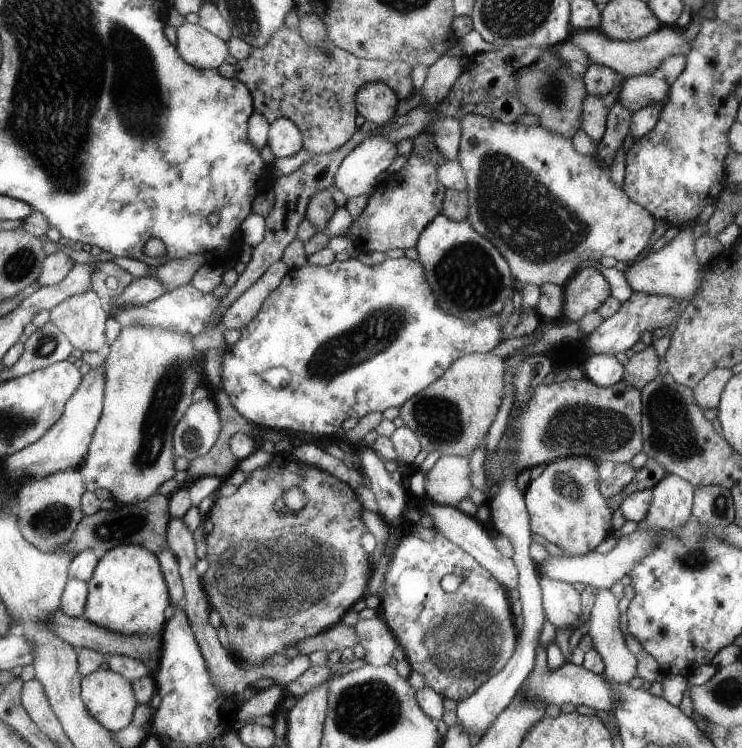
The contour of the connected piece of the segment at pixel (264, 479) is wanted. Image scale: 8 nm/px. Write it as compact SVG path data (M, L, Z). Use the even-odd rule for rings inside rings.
M273 453L272 459L263 467L258 467L253 472L247 475L246 482L242 482L232 494L232 496L215 497L214 505L206 514L206 519L213 522L212 532L205 534L205 542L207 546L207 555L205 558L209 562L209 568L202 576L204 590L208 596L208 602L212 609L220 613L222 617L222 625L226 628L229 643L231 644L231 655L235 656L247 665L264 664L266 660L270 660L274 654L282 653L289 646L294 646L298 642L305 641L310 638L328 630L331 626L337 625L342 620L342 616L348 612L348 608L352 608L358 600L362 600L364 590L366 590L366 582L370 578L370 564L368 564L368 556L360 546L360 536L366 532L366 526L360 518L364 506L358 500L356 492L352 490L349 483L342 482L336 475L330 474L329 471L322 470L318 466L306 466L302 462L298 462L298 458L292 458L292 454L277 454ZM290 488L302 488L308 502L302 510L290 510L284 504L284 492Z

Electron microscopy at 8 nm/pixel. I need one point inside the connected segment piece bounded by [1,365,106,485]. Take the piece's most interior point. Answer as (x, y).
(64, 447)

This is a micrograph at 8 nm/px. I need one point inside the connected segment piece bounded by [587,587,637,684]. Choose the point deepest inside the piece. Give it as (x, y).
(603, 628)

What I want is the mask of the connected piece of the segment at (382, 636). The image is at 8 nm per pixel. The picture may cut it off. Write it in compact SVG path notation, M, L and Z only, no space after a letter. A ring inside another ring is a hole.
M378 616L357 621L353 629L365 650L363 659L366 665L379 667L392 660L392 654L399 644L388 625Z

